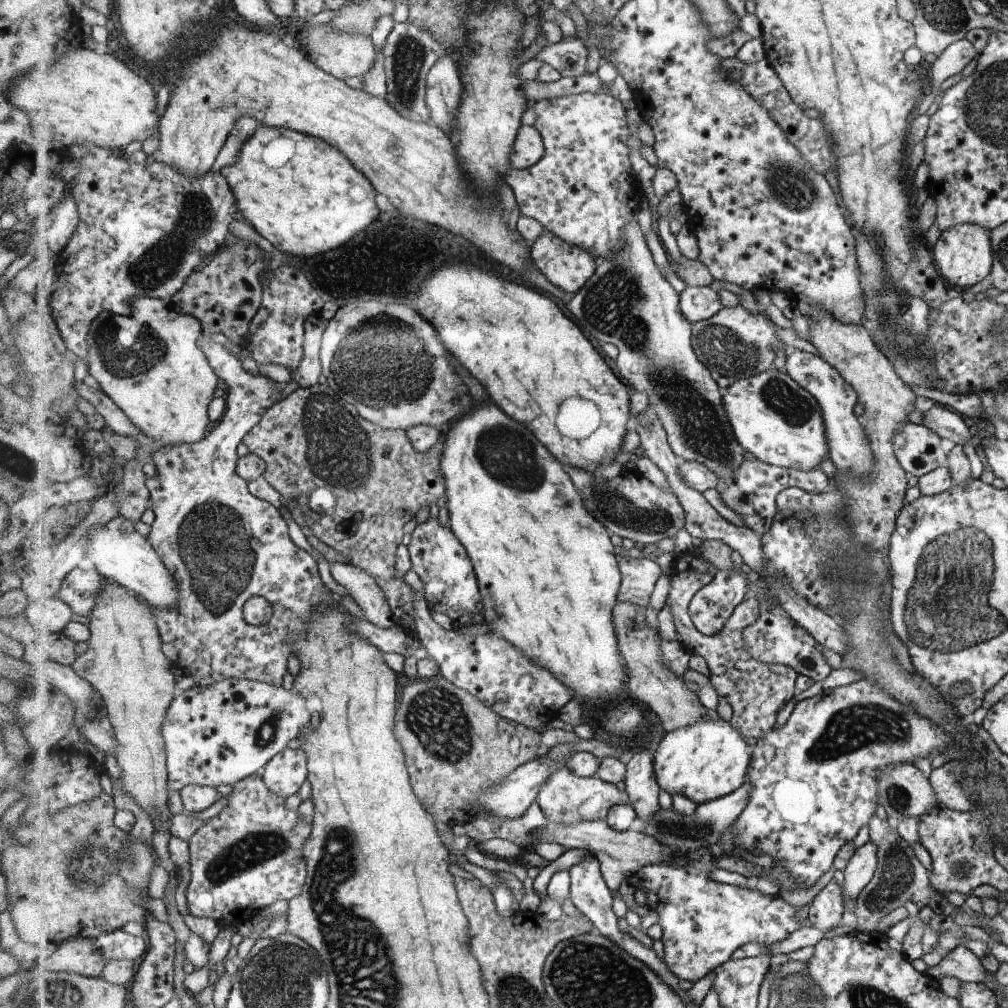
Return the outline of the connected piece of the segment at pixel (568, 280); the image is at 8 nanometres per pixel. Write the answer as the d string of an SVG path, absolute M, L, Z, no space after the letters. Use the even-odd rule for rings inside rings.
M546 232L532 248L534 266L565 293L575 295L597 272L598 261L587 250Z

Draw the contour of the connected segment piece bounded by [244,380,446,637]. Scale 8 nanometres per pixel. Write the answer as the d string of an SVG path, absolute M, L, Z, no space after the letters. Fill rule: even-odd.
M325 381L318 383L312 388L301 388L299 387L296 391L291 393L286 399L281 400L279 403L276 403L275 406L271 406L263 418L261 418L261 422L257 424L257 430L255 432L251 432L251 434L247 434L244 439L244 443L248 446L249 453L257 453L257 456L263 457L263 460L267 462L267 471L265 472L264 478L266 481L280 493L283 504L288 509L295 523L297 523L301 528L307 529L309 532L317 532L318 534L325 534L329 540L330 545L332 545L336 550L342 550L345 556L349 556L351 558L352 565L357 568L363 568L363 570L367 570L367 572L373 572L373 574L377 574L379 572L379 584L383 586L383 594L385 594L385 598L387 598L388 604L391 604L391 612L393 621L396 623L397 628L402 628L405 630L410 637L416 637L417 630L415 628L415 596L413 596L413 590L409 584L405 584L405 580L401 577L403 575L403 571L407 569L407 563L401 563L398 561L397 556L399 556L399 546L407 543L407 537L403 534L403 528L415 519L415 516L419 514L419 510L423 510L423 508L427 508L429 506L433 506L433 504L437 504L439 500L441 500L441 496L445 496L446 485L445 485L445 476L442 476L441 473L441 459L445 452L445 444L441 441L438 444L435 444L431 450L426 453L418 452L413 444L408 439L408 432L404 429L402 430L393 430L388 431L385 428L381 428L381 426L377 426L373 424L373 422L369 422L359 414L357 410L351 405L350 402L343 399L341 394L337 391L333 390L331 386L328 386ZM333 478L333 484L343 484L343 492L339 492L341 496L345 494L345 492L353 492L353 496L351 498L355 498L357 496L357 500L353 500L353 504L355 504L355 512L353 514L331 514L329 516L329 512L327 514L317 514L317 512L312 512L311 508L309 508L309 496L317 490L317 488L321 487L329 487L333 488L333 484L329 484L327 480L331 480ZM371 498L375 498L377 500L376 506L369 506L371 504Z

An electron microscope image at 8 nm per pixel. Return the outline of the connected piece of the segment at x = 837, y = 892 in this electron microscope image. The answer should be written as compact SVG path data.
M833 879L814 898L810 907L808 924L825 932L837 928L845 912L844 892Z

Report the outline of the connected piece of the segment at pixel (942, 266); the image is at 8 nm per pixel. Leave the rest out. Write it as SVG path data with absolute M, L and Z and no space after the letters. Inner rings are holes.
M958 224L941 232L931 248L933 262L937 264L940 276L943 276L953 288L968 289L981 282L992 269L992 248L989 244L989 231L975 224Z

